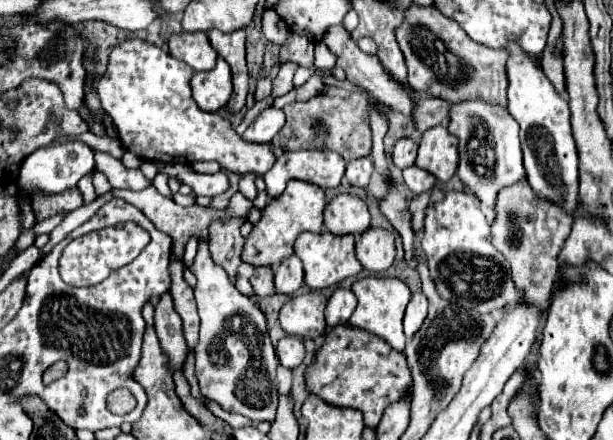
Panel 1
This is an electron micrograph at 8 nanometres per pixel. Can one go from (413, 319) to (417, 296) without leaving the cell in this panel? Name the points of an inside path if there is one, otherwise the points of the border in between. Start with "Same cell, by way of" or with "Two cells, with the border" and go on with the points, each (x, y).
Same cell, by way of (417, 308)

